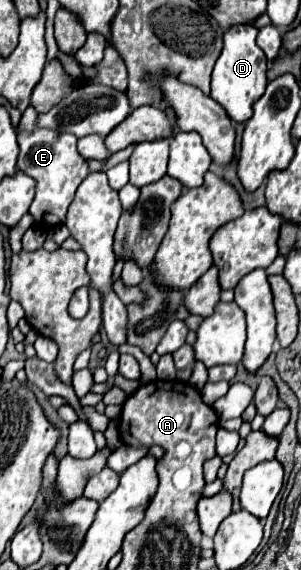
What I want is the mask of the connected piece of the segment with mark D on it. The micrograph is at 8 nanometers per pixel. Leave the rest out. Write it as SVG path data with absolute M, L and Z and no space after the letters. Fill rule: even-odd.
M250 24L232 26L224 34L224 48L212 72L212 100L216 100L234 122L246 122L252 116L252 104L264 94L266 88L266 56L256 46L258 30Z

